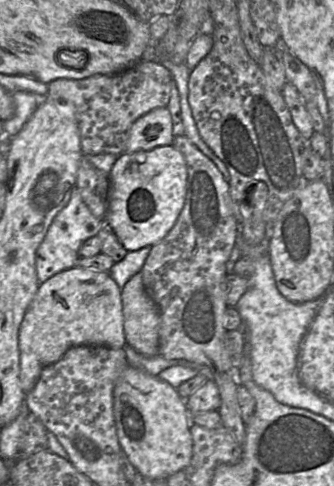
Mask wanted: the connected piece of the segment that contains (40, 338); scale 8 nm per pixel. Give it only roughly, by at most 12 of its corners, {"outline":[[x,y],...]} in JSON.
{"outline":[[109,272],[49,278],[19,332],[20,386],[77,346],[126,345]]}

